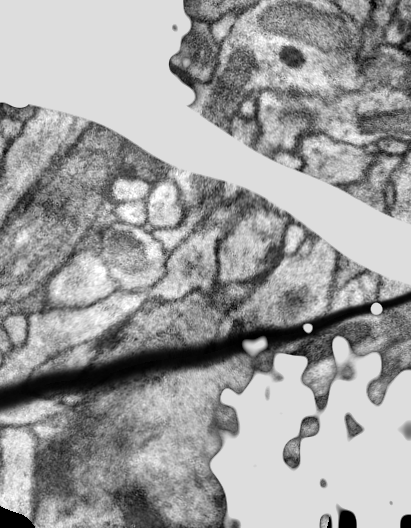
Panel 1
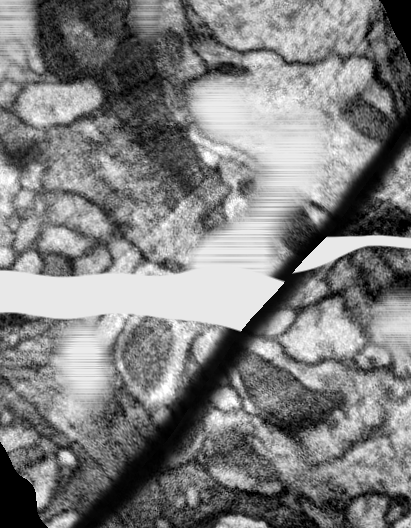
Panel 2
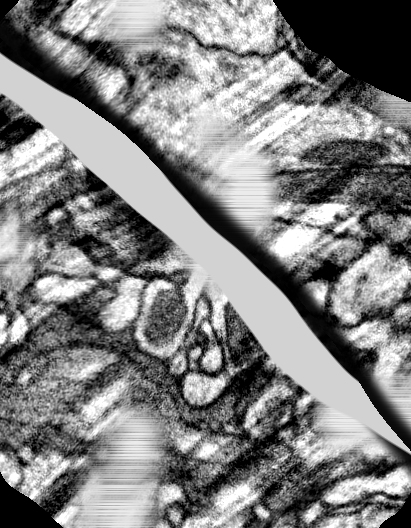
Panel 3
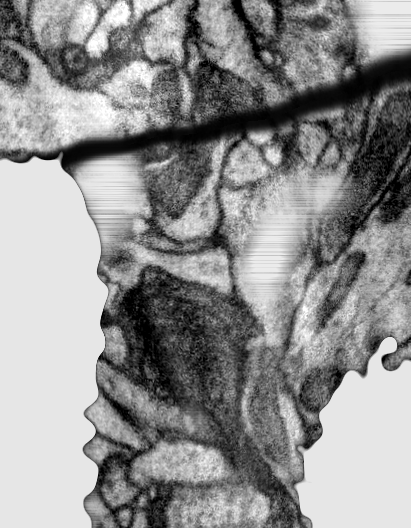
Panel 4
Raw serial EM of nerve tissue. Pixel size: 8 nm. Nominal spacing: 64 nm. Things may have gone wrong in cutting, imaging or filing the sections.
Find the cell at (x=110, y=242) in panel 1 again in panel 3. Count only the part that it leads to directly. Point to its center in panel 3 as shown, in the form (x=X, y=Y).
(x=170, y=314)

